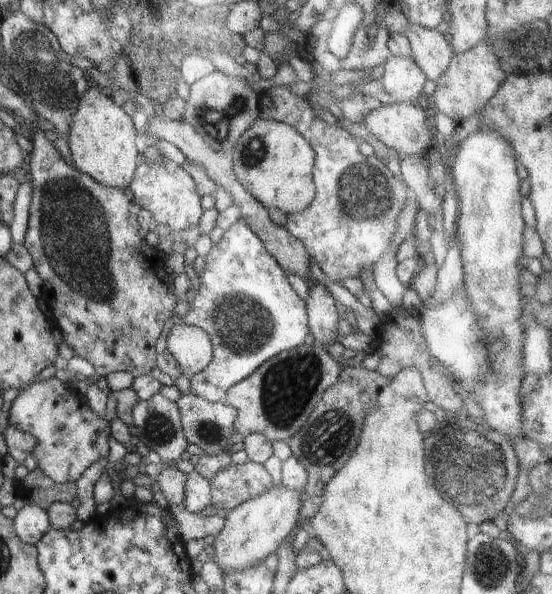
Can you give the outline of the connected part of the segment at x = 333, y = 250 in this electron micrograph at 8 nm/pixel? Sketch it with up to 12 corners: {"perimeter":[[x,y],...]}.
{"perimeter":[[287,87],[260,116],[311,144],[315,198],[286,229],[332,282],[378,262],[407,184]]}

